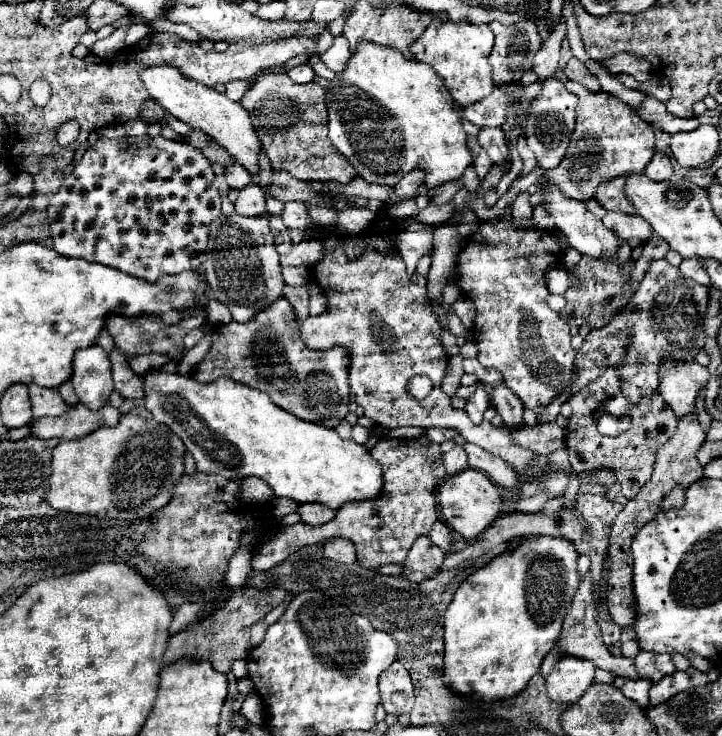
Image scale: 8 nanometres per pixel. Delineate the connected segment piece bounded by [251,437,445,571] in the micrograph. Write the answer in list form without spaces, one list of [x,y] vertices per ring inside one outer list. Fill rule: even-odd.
[[[425,437],[417,439],[385,439],[379,441],[371,449],[371,457],[383,469],[383,489],[377,499],[365,501],[351,501],[343,503],[335,517],[323,525],[309,525],[309,523],[295,523],[295,525],[281,525],[267,541],[261,541],[259,547],[253,551],[251,565],[253,569],[271,569],[277,563],[285,561],[289,551],[295,551],[303,545],[321,543],[329,537],[347,537],[359,549],[357,561],[365,569],[375,569],[389,563],[403,563],[413,539],[419,535],[427,535],[431,523],[437,521],[437,487],[445,479],[443,455],[439,445],[431,443]]]

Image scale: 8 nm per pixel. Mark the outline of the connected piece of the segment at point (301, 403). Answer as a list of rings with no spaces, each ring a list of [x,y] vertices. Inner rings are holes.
[[[287,299],[257,313],[247,323],[231,321],[217,325],[213,345],[199,363],[195,379],[211,381],[217,377],[233,377],[253,389],[267,391],[271,401],[295,417],[327,427],[337,427],[349,413],[349,381],[345,375],[345,351],[309,351],[295,325],[295,313]]]

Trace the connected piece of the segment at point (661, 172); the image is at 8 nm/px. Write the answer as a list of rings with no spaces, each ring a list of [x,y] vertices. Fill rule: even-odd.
[[[657,151],[653,155],[653,159],[649,161],[649,165],[645,167],[645,175],[649,175],[649,179],[653,179],[653,181],[665,181],[671,177],[671,173],[673,173],[671,159],[661,151]]]

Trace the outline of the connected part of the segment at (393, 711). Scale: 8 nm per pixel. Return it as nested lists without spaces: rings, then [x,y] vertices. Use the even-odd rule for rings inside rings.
[[[395,661],[379,677],[381,705],[387,715],[405,715],[413,709],[413,683],[407,669]]]

